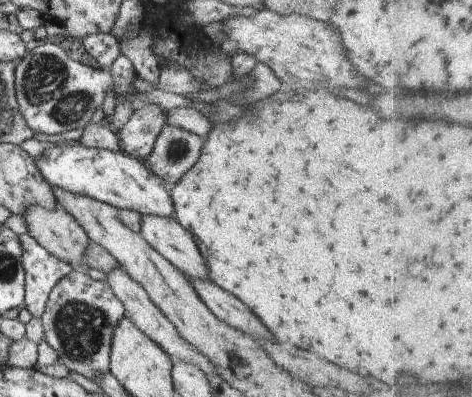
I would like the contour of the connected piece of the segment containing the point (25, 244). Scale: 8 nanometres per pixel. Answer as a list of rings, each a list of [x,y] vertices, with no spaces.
[[[28,234],[17,235],[21,245],[21,266],[24,270],[24,307],[30,313],[32,320],[37,322],[40,319],[45,303],[47,302],[50,290],[60,281],[61,277],[68,275],[72,270],[71,265],[56,259],[48,250],[45,250],[41,245],[36,243],[35,239]]]

